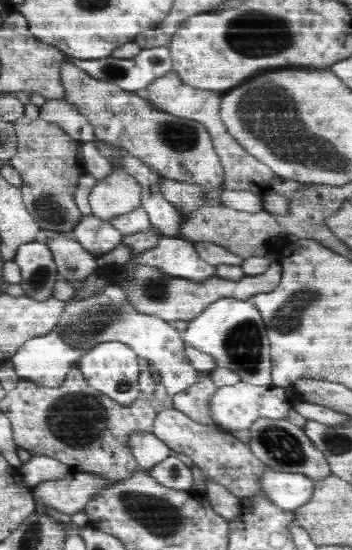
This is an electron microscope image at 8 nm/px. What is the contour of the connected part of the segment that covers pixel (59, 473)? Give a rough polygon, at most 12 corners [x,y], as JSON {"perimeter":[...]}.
{"perimeter":[[33,455],[22,464],[23,480],[41,482],[64,479],[73,472],[53,456]]}

